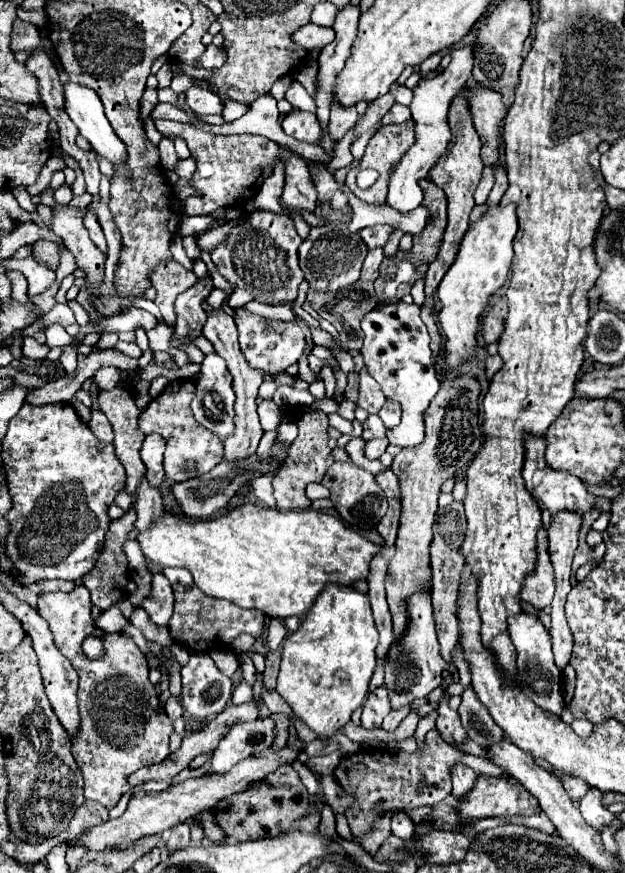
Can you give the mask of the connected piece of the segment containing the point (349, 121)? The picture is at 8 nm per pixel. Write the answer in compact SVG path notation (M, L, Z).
M332 105L332 113L330 113L330 121L328 121L328 135L332 137L334 143L338 143L354 125L356 125L358 113L354 107L340 107L340 105Z

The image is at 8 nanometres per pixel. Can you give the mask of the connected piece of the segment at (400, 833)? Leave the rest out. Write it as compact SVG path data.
M396 813L392 817L392 835L408 841L412 839L412 833L414 833L414 823L410 821L410 817L404 813Z

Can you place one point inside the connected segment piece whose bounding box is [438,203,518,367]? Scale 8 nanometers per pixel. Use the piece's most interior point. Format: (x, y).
(482, 265)

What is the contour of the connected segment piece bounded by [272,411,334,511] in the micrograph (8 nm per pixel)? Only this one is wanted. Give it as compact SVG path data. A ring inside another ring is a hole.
M300 411L296 421L298 421L298 437L290 445L290 455L288 455L280 475L272 479L276 509L280 509L280 511L308 509L312 501L304 493L306 485L308 483L320 483L324 473L328 471L328 467L334 463L332 449L328 447L328 417L326 417L326 413L320 413L320 411L304 413L304 411Z

